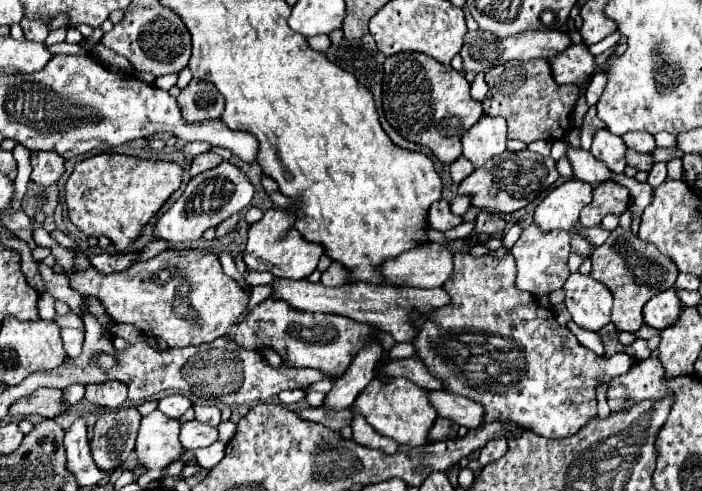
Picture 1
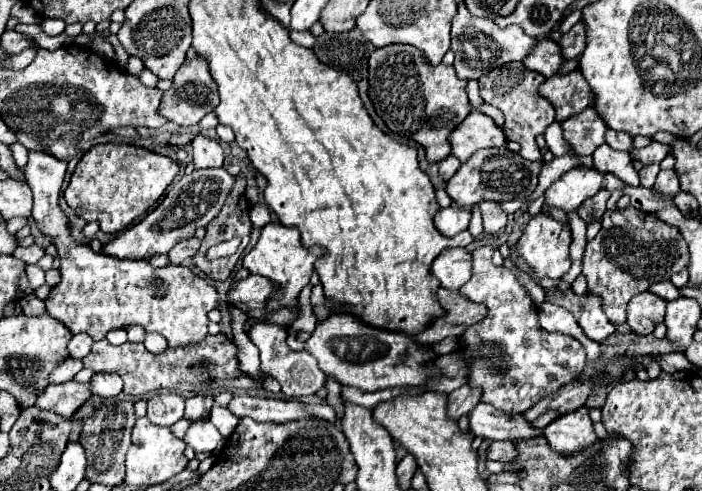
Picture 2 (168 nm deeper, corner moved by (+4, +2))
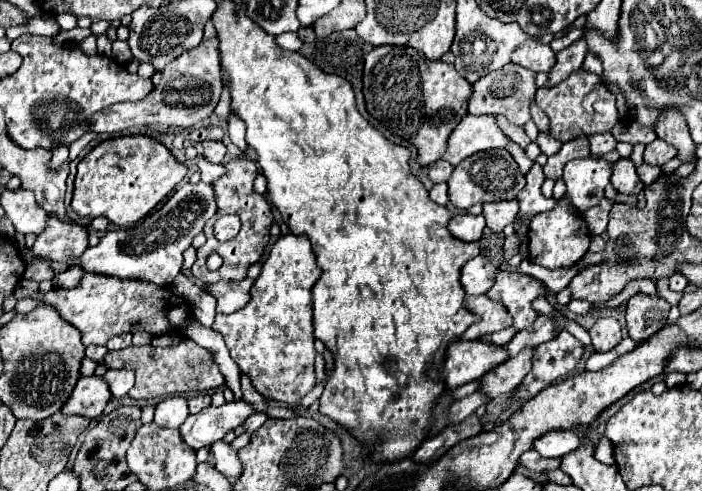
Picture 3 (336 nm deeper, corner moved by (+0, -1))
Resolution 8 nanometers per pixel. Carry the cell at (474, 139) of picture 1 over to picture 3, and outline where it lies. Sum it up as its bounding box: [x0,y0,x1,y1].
[442,114,508,166]

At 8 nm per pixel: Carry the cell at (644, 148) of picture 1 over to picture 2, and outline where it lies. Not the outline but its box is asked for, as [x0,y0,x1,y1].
[604,129,632,151]

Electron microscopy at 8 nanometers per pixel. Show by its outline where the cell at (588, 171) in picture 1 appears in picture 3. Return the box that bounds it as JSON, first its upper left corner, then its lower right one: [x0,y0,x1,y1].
[532,104,550,134]

